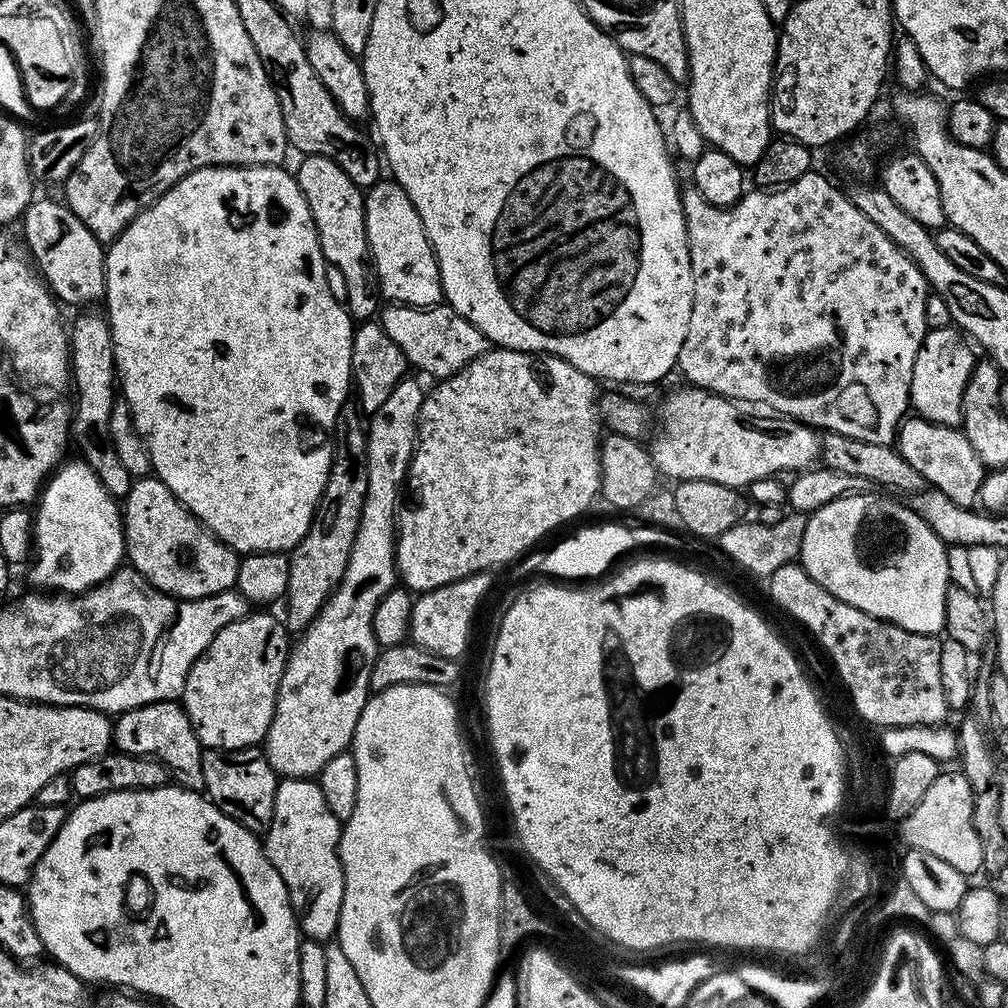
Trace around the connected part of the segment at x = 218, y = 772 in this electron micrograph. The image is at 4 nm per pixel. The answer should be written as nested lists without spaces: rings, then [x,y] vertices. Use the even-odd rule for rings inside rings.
[[[259,747],[222,750],[204,748],[202,758],[204,792],[213,804],[234,822],[257,834],[267,833],[274,810],[274,794],[278,777]]]

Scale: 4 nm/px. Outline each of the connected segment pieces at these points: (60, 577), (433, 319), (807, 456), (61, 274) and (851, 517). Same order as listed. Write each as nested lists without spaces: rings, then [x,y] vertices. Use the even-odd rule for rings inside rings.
[[[83,459],[70,460],[61,463],[48,477],[36,510],[34,508],[34,559],[31,564],[32,580],[37,585],[33,585],[60,594],[87,592],[107,580],[121,567],[126,556],[124,521],[117,497],[109,494],[98,474]]]
[[[392,304],[383,312],[384,309],[379,313],[378,323],[385,334],[400,347],[409,365],[413,369],[433,372],[437,381],[447,380],[490,347],[478,326],[447,306],[426,309],[411,308],[408,304]]]
[[[684,386],[668,400],[664,408],[664,433],[660,436],[658,472],[661,477],[673,476],[673,481],[709,480],[724,484],[733,490],[749,486],[764,477],[775,477],[777,472],[804,470],[817,463],[822,452],[822,440],[809,425],[791,418],[777,418],[775,415],[747,416],[739,403],[714,392],[705,392],[695,386]]]
[[[33,199],[24,211],[22,225],[24,240],[29,248],[27,251],[40,275],[44,277],[45,284],[51,288],[52,295],[61,305],[88,306],[91,300],[103,301],[108,273],[104,269],[105,245],[94,238],[90,230],[86,230],[86,222],[81,222],[78,214],[69,210],[67,204],[56,200]]]
[[[843,494],[836,500],[830,501],[829,504],[817,509],[807,517],[808,525],[800,539],[800,551],[798,553],[798,563],[800,567],[806,570],[806,574],[810,574],[810,578],[814,578],[818,582],[818,586],[822,586],[831,596],[835,596],[837,600],[841,600],[843,604],[848,604],[852,608],[862,610],[866,614],[870,614],[879,620],[887,620],[889,624],[897,624],[900,628],[905,628],[911,632],[917,632],[920,636],[939,637],[944,632],[944,611],[946,610],[946,594],[950,587],[950,581],[947,570],[947,552],[945,542],[939,539],[933,532],[931,525],[927,523],[917,513],[913,511],[907,503],[895,504],[892,500],[887,500],[884,496],[849,496]]]

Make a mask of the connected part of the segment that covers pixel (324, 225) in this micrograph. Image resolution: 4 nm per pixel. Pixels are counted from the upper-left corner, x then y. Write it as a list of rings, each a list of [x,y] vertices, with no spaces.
[[[305,155],[301,160],[304,161],[301,162],[300,169],[295,169],[294,175],[310,206],[325,261],[334,269],[335,275],[337,272],[344,279],[344,288],[348,291],[348,315],[356,322],[371,321],[377,315],[378,307],[376,308],[377,297],[368,293],[370,264],[364,221],[365,193],[352,181],[350,174],[346,174],[346,170],[342,170],[342,166],[330,158]]]

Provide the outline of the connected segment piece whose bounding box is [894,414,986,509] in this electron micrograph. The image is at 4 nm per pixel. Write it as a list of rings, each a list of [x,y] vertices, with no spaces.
[[[916,414],[901,423],[894,444],[902,458],[906,458],[906,462],[910,462],[910,466],[914,466],[914,470],[918,470],[918,474],[946,498],[969,509],[979,501],[986,467],[971,446],[967,434],[959,427],[936,424]]]

